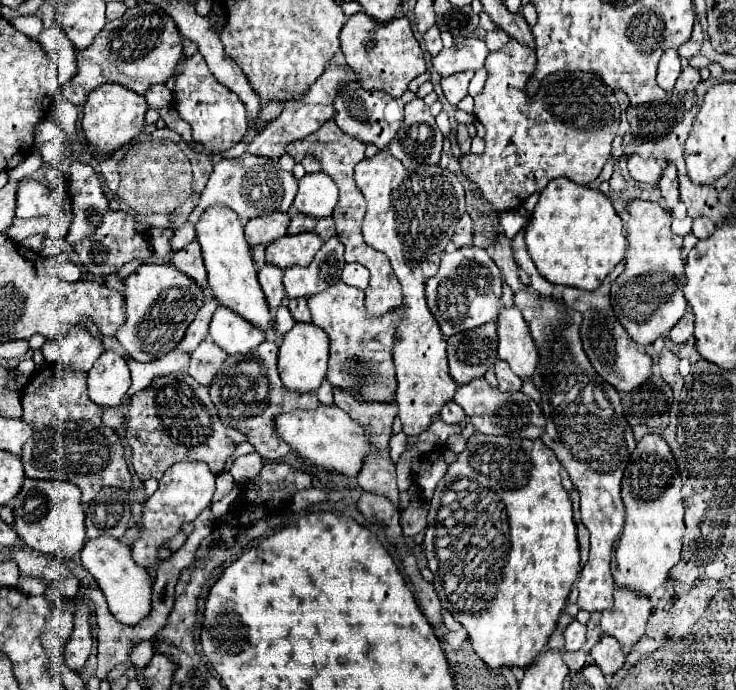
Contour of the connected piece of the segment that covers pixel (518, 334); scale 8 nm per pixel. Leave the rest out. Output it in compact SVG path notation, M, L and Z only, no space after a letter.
M503 308L497 320L499 334L499 358L507 360L511 370L521 380L531 380L539 366L539 352L535 350L535 340L523 322L519 308Z

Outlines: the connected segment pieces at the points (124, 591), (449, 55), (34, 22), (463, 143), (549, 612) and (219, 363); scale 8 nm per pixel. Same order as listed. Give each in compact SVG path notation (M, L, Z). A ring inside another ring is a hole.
M103 536L95 540L87 540L81 550L81 564L89 570L89 574L97 580L97 586L107 598L111 614L123 624L139 624L151 610L151 578L149 574L135 564L131 556L131 548L117 538Z
M465 38L457 46L443 48L433 58L433 68L441 76L451 76L463 70L479 70L485 64L489 50L479 38Z
M19 16L19 18L11 20L11 24L13 24L15 30L19 30L21 34L27 34L27 36L33 38L33 40L35 40L35 38L41 34L41 30L43 30L43 22L41 22L37 16Z
M459 124L457 130L455 130L455 136L457 136L457 144L459 144L459 148L461 148L461 154L463 154L463 156L469 154L469 148L471 148L471 136L469 136L469 132L467 132L467 126Z
M475 432L469 440L465 450L457 456L457 460L449 466L447 474L441 478L439 486L435 488L433 500L429 504L429 516L427 516L427 528L425 528L425 554L429 560L429 570L433 572L433 586L439 594L439 600L451 616L461 622L461 626L469 632L469 640L473 644L473 650L479 654L479 658L491 666L529 666L537 652L541 652L553 634L557 626L557 618L565 608L567 596L571 592L573 582L579 574L579 544L577 544L577 530L573 522L573 510L569 492L561 486L561 464L555 458L553 450L549 446L543 446L541 440L527 440L527 438L507 438L507 436L487 436Z
M205 340L193 354L189 362L189 376L195 378L199 384L211 386L211 382L217 378L219 370L223 368L223 362L227 360L227 354L213 344L211 340Z

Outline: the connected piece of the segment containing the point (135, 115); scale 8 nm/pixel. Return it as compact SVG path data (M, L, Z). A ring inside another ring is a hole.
M105 84L99 90L93 90L83 106L83 118L81 118L81 128L87 146L101 156L115 154L119 146L127 146L127 142L135 140L137 134L141 134L145 112L147 112L145 98L119 84Z

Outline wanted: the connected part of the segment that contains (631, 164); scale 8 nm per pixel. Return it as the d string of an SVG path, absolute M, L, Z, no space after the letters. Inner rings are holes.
M631 154L627 158L627 168L629 174L641 182L641 184L649 184L649 186L657 186L659 184L659 174L663 174L663 164L655 158L641 158L637 154Z

